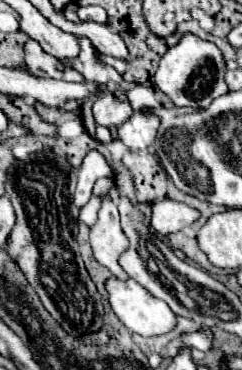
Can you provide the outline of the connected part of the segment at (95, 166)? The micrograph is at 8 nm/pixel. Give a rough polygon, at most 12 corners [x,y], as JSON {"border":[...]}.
{"border":[[89,151],[77,173],[73,203],[91,199],[95,181],[113,171],[101,153]]}

